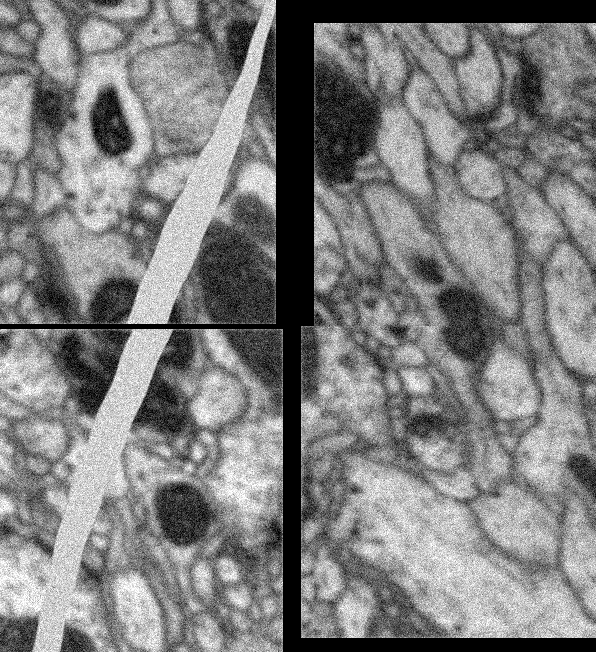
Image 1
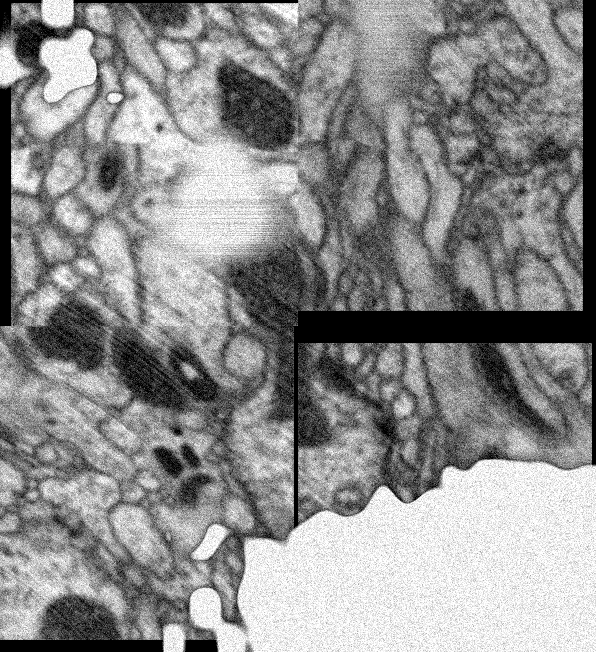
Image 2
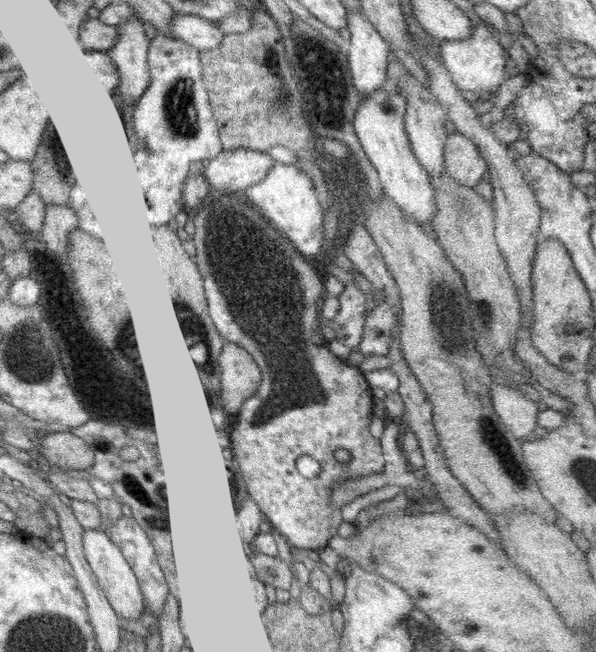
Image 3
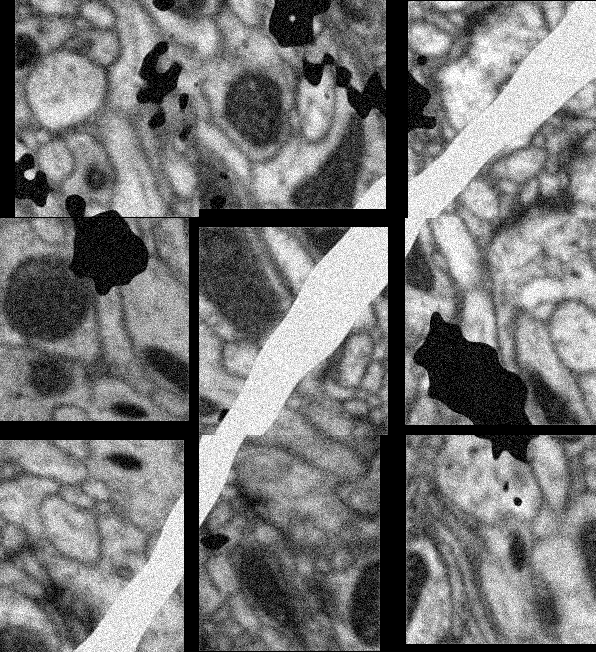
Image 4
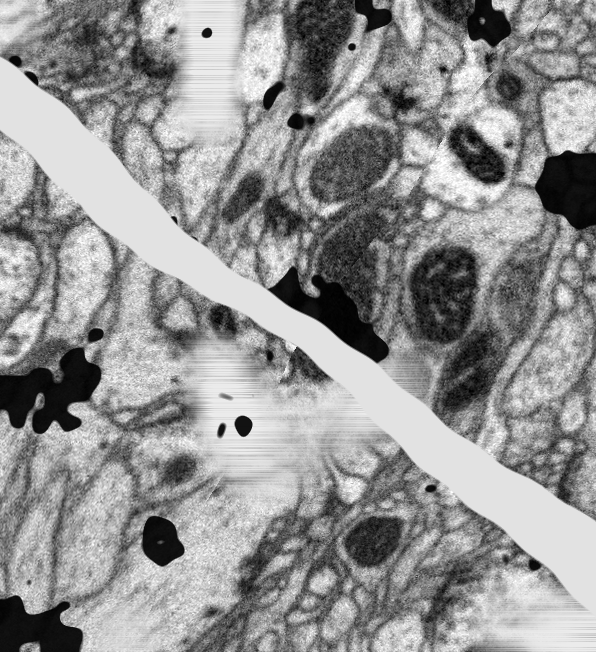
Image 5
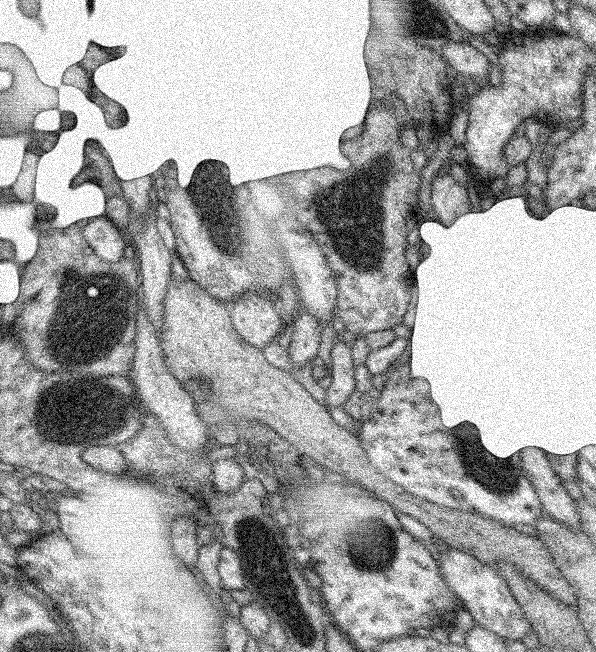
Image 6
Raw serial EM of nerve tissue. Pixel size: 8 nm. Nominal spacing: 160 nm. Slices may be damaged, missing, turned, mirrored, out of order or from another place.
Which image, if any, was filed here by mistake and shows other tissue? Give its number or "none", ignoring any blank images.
none

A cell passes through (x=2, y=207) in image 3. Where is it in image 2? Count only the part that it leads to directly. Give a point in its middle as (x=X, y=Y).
(x=64, y=172)

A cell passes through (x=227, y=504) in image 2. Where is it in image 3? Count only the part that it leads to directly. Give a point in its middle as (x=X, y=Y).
(x=247, y=524)

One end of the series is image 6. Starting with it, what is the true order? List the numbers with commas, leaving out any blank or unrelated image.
6, 4, 2, 3, 1, 5

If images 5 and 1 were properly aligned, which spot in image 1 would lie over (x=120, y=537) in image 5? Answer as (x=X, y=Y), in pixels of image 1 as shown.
(x=489, y=503)

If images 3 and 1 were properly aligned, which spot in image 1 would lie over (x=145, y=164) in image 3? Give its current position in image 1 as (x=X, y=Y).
(x=87, y=175)

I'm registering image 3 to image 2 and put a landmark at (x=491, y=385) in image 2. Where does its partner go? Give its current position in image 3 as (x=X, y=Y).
(x=488, y=363)

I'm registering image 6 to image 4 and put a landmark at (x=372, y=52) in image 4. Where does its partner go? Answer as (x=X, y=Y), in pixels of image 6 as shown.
(x=418, y=62)

